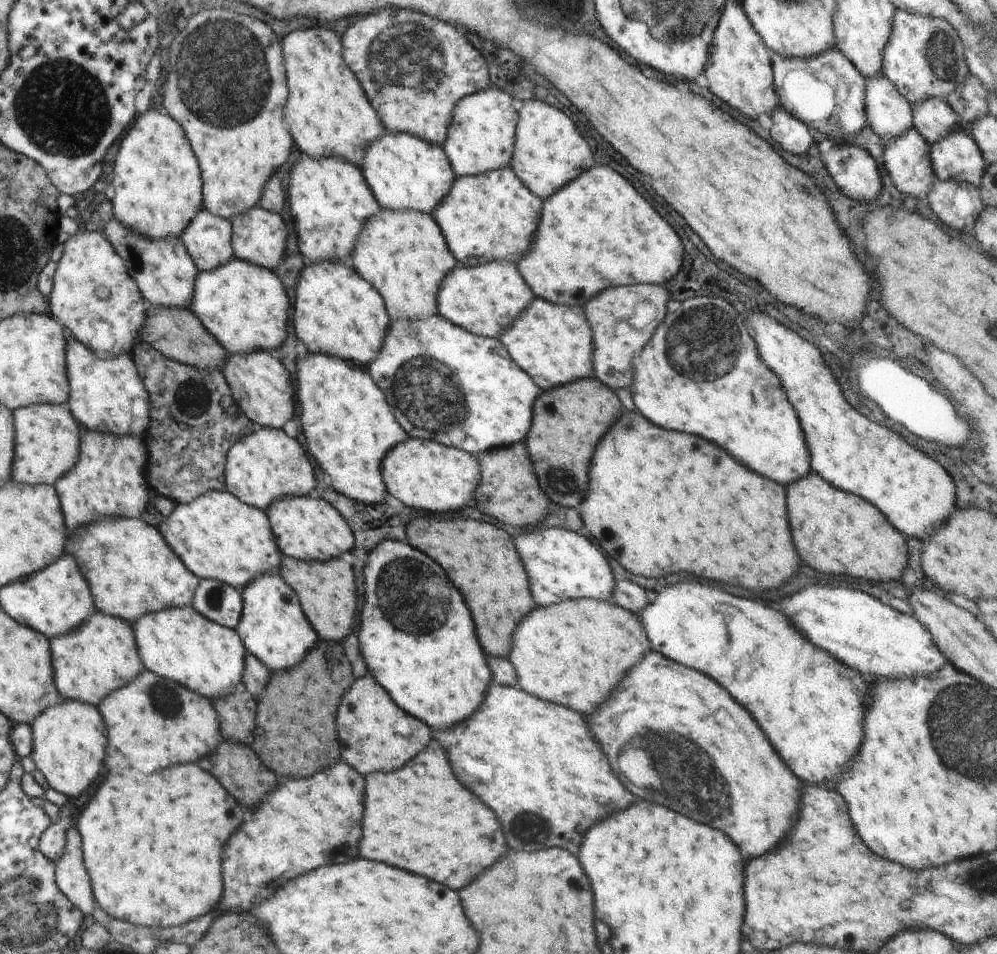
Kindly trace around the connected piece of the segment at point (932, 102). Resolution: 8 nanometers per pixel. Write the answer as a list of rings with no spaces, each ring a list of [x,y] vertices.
[[[938,97],[927,98],[912,108],[913,126],[927,143],[937,143],[959,126],[959,116],[947,101]]]

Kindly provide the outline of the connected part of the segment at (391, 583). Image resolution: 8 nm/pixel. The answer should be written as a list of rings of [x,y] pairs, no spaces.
[[[388,539],[382,541],[374,550],[368,553],[368,560],[363,568],[363,577],[366,587],[364,608],[360,620],[362,625],[359,633],[359,648],[364,657],[364,662],[366,662],[368,674],[371,674],[377,680],[378,684],[386,690],[391,699],[402,710],[425,722],[430,728],[434,728],[434,731],[444,731],[454,726],[454,724],[466,722],[483,704],[485,694],[493,678],[488,666],[487,655],[480,646],[474,622],[472,622],[472,616],[470,616],[470,610],[466,608],[460,592],[446,578],[446,572],[434,560],[430,560],[427,554],[412,547],[409,543],[404,544],[400,541]]]

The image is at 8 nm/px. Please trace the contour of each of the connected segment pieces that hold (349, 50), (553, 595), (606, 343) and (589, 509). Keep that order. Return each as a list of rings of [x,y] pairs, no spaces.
[[[388,8],[354,22],[341,37],[342,54],[348,68],[356,75],[372,108],[388,132],[408,133],[442,147],[447,139],[453,107],[465,96],[488,89],[490,82],[487,60],[466,40],[466,36],[438,18],[416,10]]]
[[[558,527],[536,530],[516,538],[516,550],[524,560],[530,578],[532,598],[538,606],[550,606],[568,599],[596,599],[612,602],[616,576],[601,550],[580,533]]]
[[[641,284],[608,287],[584,303],[582,308],[593,332],[594,377],[611,389],[630,389],[635,377],[633,358],[649,343],[671,306],[670,294],[664,285]]]
[[[636,411],[623,412],[622,418],[616,422],[616,428],[612,428],[608,436],[604,436],[604,440],[598,444],[596,454],[590,464],[590,490],[579,510],[584,526],[592,533],[594,539],[598,540],[598,544],[608,552],[608,556],[635,575],[662,578],[674,572],[688,572],[688,574],[716,580],[716,582],[720,580],[726,584],[742,586],[748,590],[778,590],[794,576],[796,566],[800,566],[800,558],[798,558],[798,552],[794,548],[792,534],[790,534],[784,486],[768,478],[762,478],[760,474],[754,474],[740,462],[732,460],[732,456],[728,456],[728,453],[724,449],[720,450],[716,444],[702,437],[696,438],[696,435],[658,428]]]

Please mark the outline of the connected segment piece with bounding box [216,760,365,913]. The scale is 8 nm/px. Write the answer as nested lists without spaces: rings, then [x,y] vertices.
[[[342,760],[308,778],[278,779],[278,786],[268,798],[256,809],[246,811],[243,823],[224,845],[221,864],[224,890],[216,909],[220,913],[250,913],[257,904],[273,897],[276,889],[289,881],[317,868],[358,858],[359,840],[363,837],[364,803],[364,776]]]

